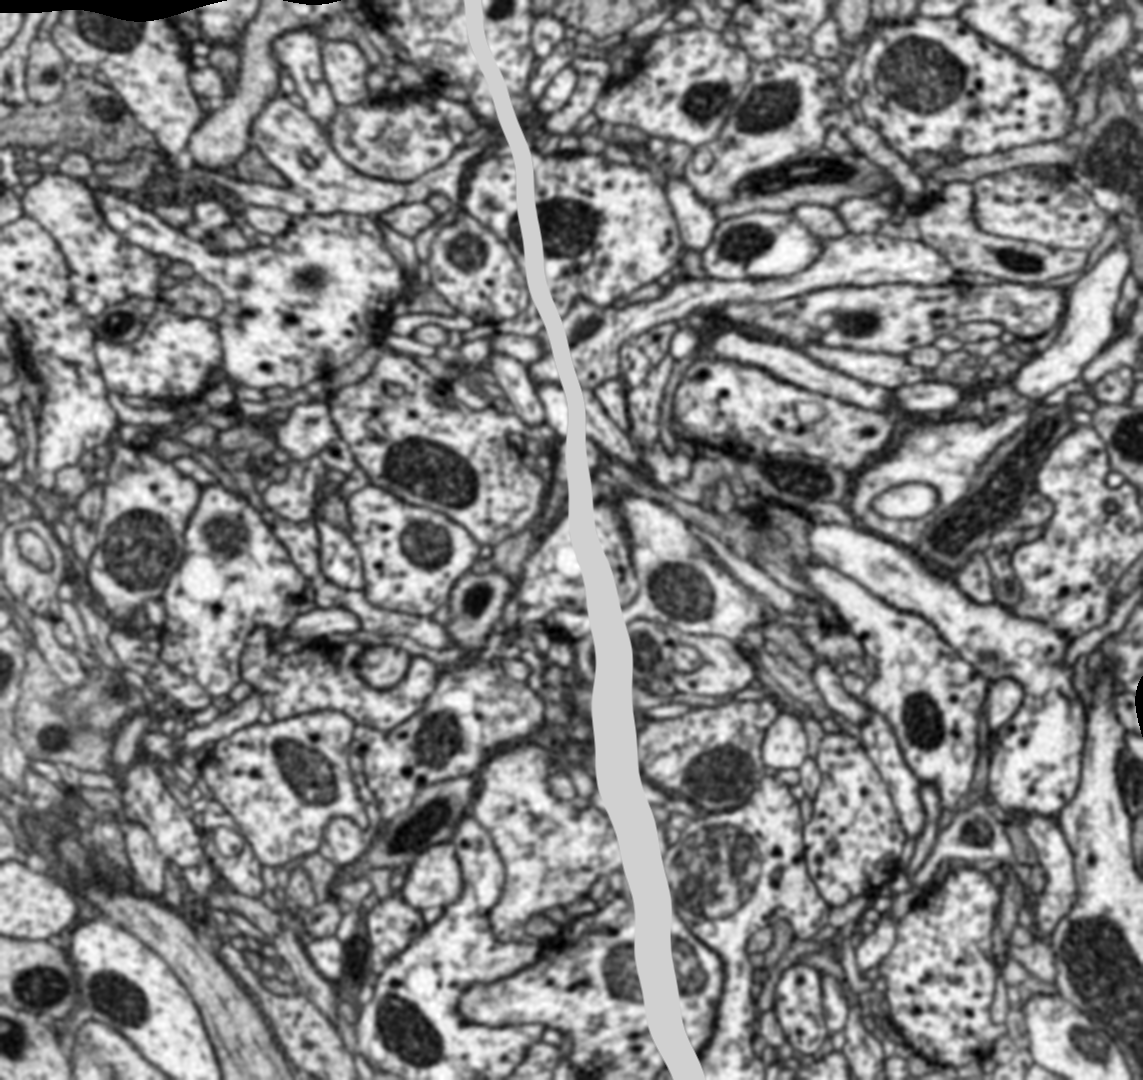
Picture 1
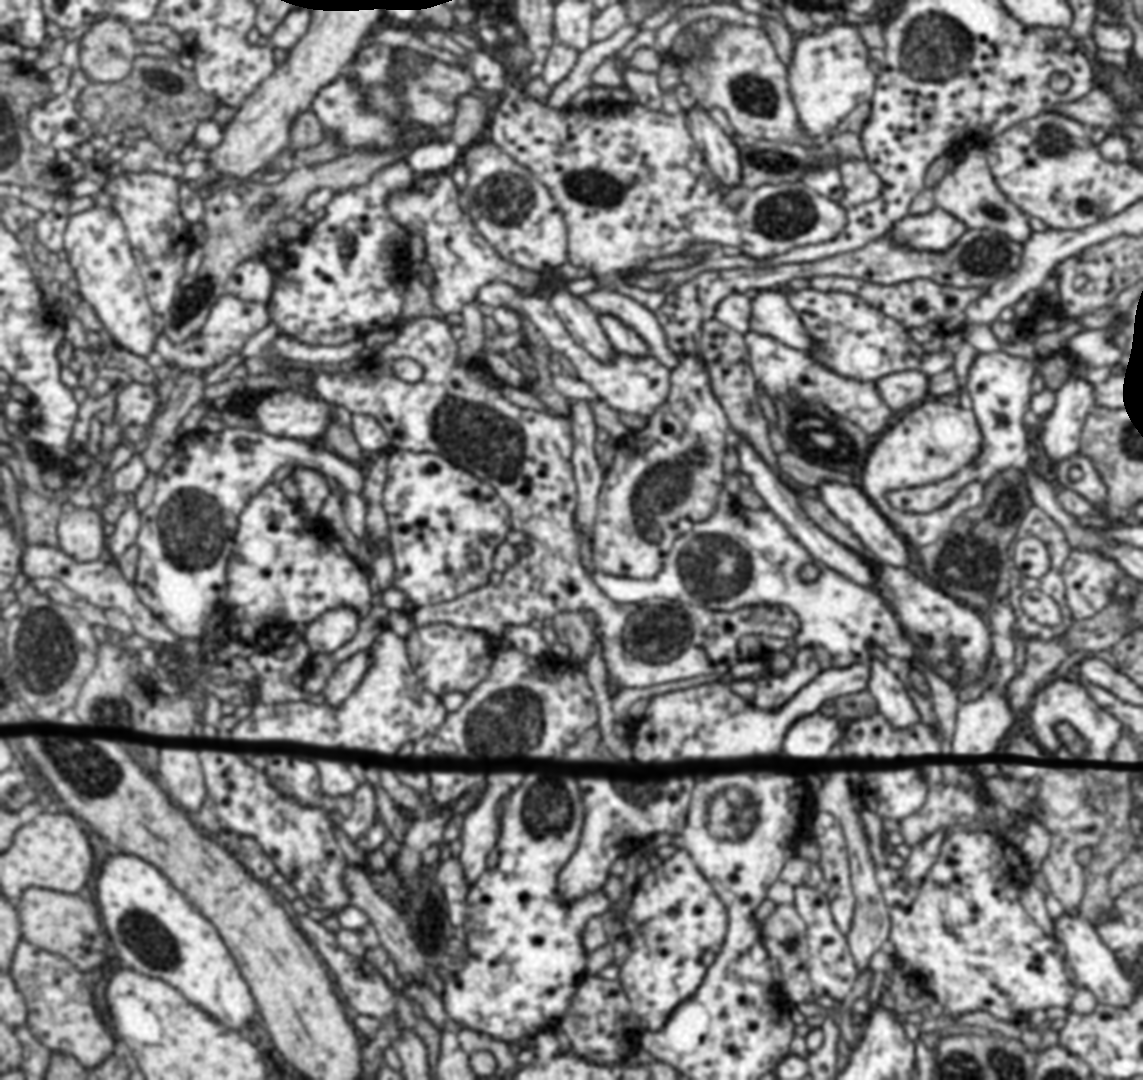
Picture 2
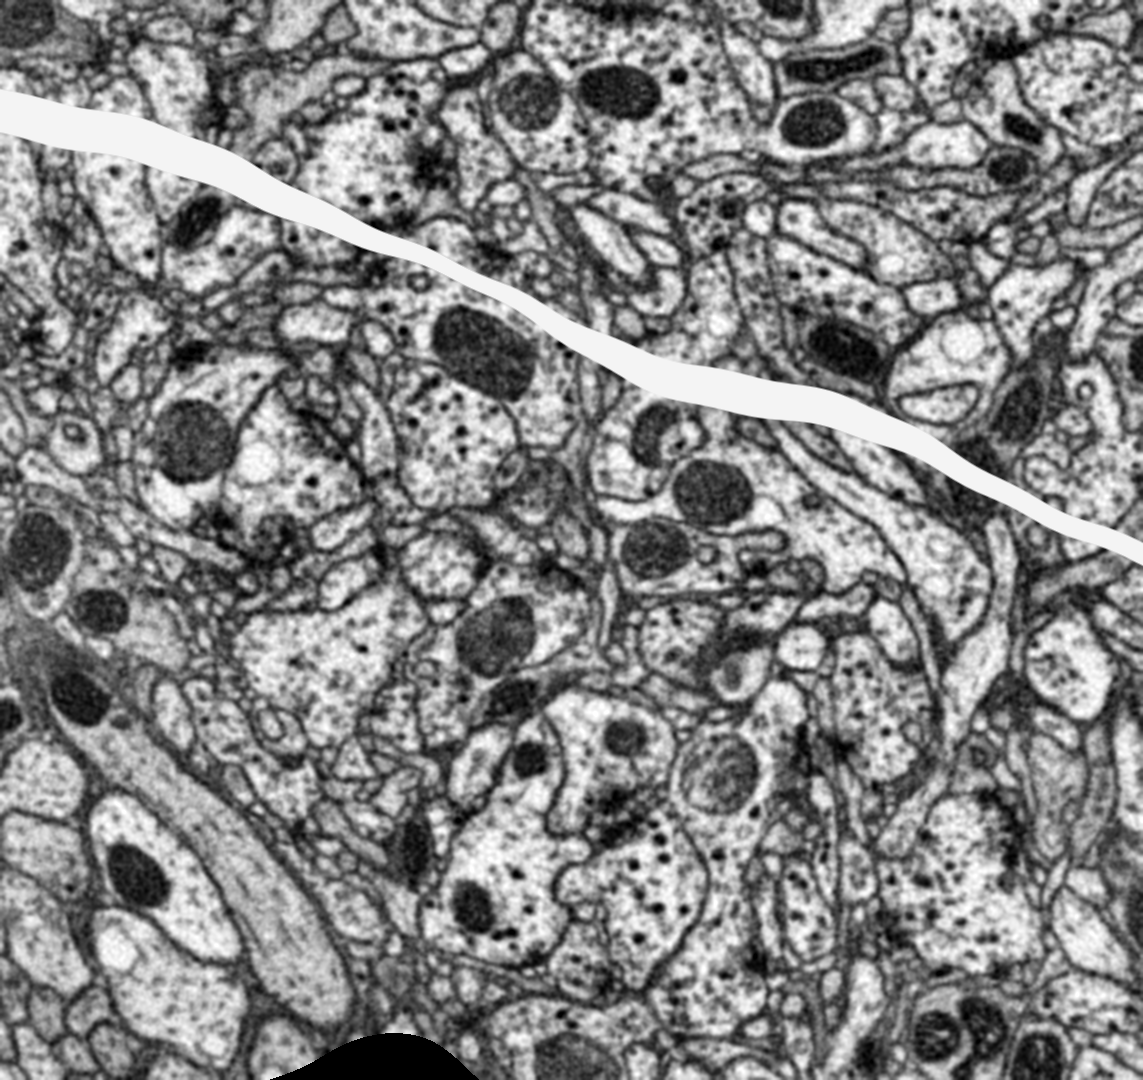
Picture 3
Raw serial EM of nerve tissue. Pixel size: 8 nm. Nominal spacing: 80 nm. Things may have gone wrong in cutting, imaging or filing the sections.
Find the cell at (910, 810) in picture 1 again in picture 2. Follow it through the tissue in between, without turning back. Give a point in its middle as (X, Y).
(894, 703)

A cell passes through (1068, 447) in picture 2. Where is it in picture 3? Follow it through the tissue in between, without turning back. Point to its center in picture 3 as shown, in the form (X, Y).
(1098, 306)

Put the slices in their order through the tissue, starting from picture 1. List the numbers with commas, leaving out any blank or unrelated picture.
1, 3, 2

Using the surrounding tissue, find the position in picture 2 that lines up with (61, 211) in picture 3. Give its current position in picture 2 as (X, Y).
(54, 299)

